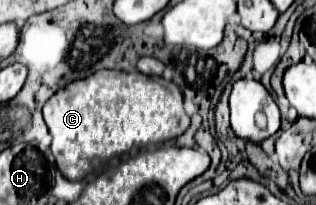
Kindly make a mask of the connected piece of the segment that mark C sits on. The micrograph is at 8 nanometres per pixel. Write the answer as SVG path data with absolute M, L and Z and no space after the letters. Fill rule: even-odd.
M113 70L97 72L85 80L77 80L61 88L43 106L43 118L53 136L51 150L57 168L67 180L81 180L83 176L93 172L91 162L95 159L109 160L129 152L133 146L165 142L183 134L189 128L189 116L183 110L183 94L173 82L165 82L161 76L153 76L151 80L139 72L127 74L127 72L113 72Z

